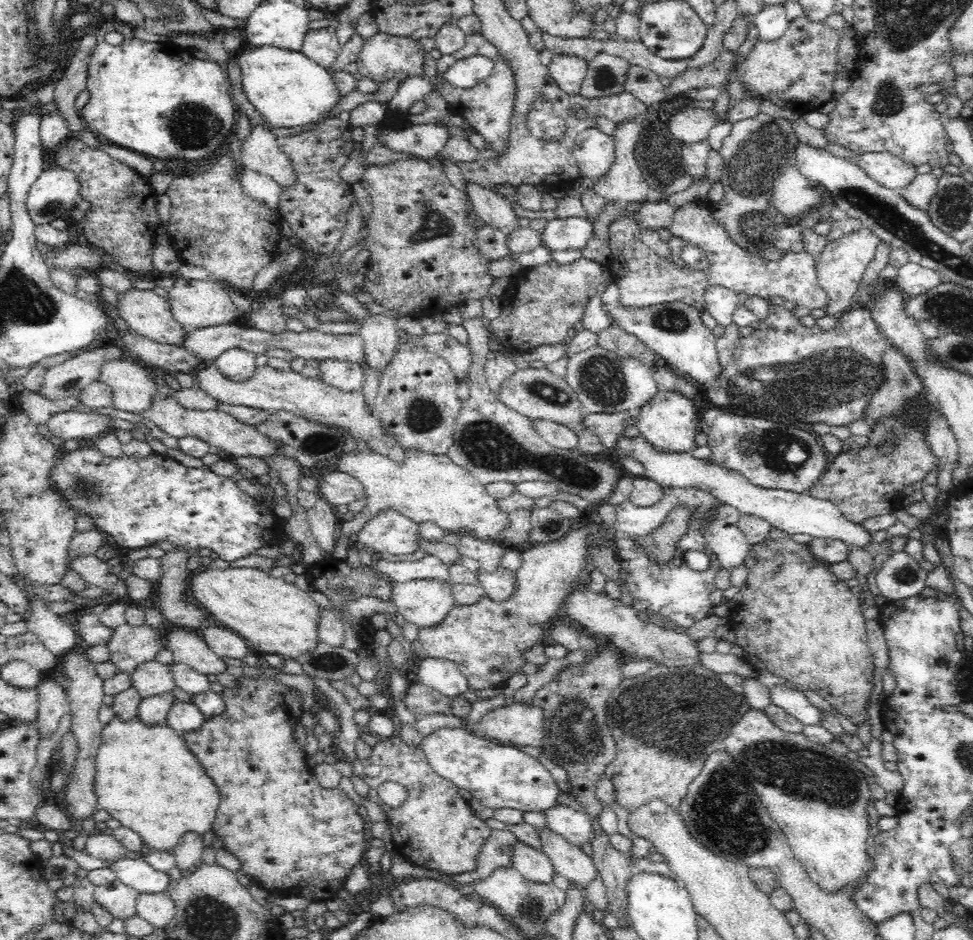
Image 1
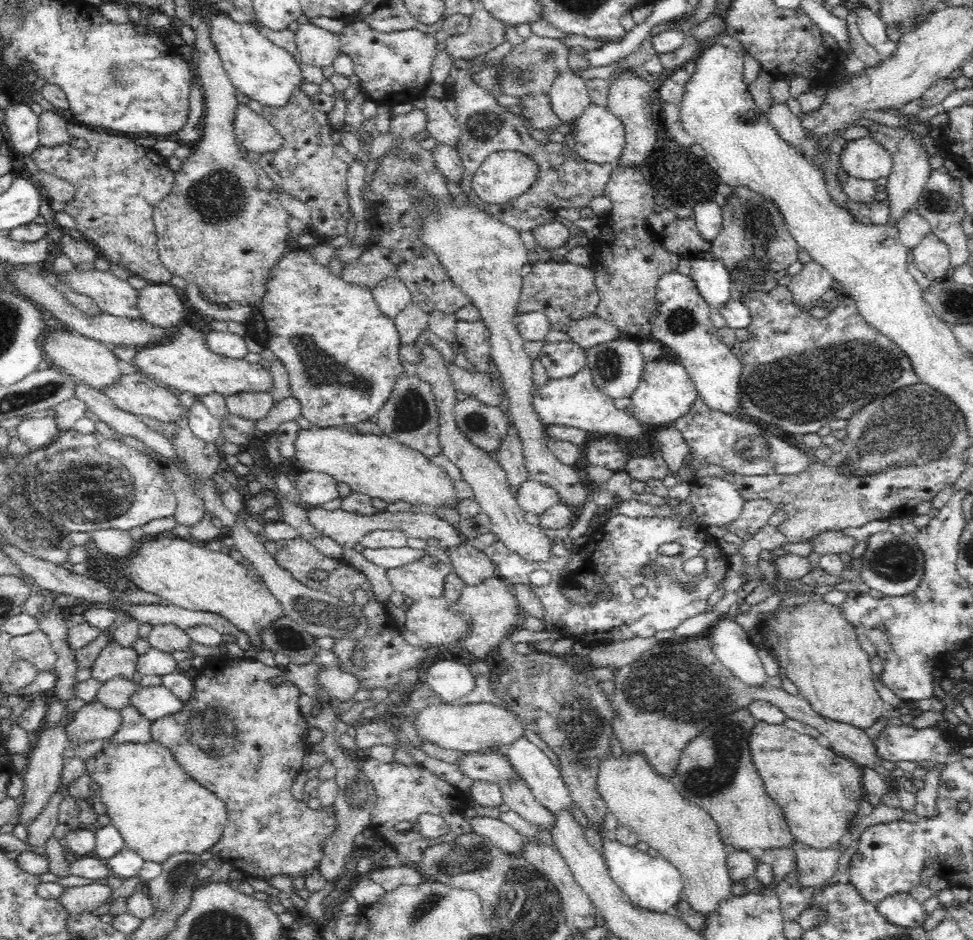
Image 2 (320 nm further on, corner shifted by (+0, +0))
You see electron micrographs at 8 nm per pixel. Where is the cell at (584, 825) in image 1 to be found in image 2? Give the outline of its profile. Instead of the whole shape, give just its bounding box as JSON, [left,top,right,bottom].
[507,736,572,815]

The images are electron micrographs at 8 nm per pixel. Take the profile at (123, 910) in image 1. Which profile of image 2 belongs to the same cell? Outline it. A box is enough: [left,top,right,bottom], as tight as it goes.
[58,883,112,912]

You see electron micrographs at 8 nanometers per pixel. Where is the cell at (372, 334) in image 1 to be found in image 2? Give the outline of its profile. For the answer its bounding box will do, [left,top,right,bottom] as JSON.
[373,278,411,318]

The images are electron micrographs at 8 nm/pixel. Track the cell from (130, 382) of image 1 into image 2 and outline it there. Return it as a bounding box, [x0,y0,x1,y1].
[43,329,122,392]

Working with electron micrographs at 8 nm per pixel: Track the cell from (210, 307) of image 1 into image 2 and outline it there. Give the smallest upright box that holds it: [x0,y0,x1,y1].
[137,283,190,328]

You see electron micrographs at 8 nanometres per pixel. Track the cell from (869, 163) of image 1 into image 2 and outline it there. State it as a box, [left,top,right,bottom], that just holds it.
[839,137,892,181]

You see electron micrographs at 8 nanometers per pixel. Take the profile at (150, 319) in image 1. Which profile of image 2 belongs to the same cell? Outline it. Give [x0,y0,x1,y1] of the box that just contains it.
[56,265,142,319]

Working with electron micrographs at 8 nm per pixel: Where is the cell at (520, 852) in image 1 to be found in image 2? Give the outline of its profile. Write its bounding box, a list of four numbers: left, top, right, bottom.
[469,817,524,857]

